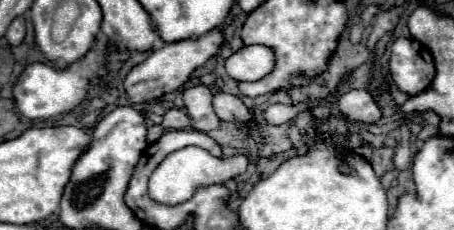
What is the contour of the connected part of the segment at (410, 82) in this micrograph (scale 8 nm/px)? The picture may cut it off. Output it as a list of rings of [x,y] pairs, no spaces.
[[[397,39],[391,51],[389,71],[393,73],[393,83],[409,93],[417,95],[429,87],[435,77],[435,65],[429,49],[415,39]]]

